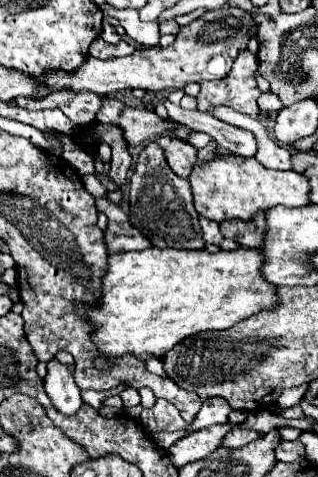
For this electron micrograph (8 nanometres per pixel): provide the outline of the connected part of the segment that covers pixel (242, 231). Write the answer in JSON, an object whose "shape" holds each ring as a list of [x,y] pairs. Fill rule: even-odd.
{"shape":[[[257,213],[253,221],[241,221],[241,219],[229,219],[221,223],[221,233],[225,239],[237,241],[241,247],[259,247],[265,231],[265,217],[263,213]]]}

